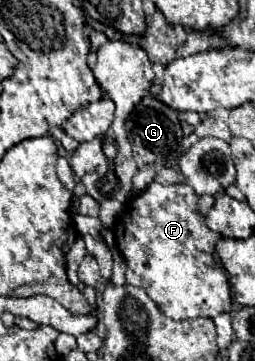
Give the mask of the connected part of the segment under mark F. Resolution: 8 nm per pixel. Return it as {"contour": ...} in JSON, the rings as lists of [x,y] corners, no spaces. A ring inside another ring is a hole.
{"contour":[[[151,182],[147,190],[131,202],[129,212],[113,228],[117,246],[127,264],[127,284],[143,288],[147,296],[159,306],[159,310],[173,320],[187,320],[197,316],[213,318],[221,312],[233,310],[227,274],[221,266],[213,264],[215,242],[221,236],[205,226],[205,220],[203,220],[203,214],[199,212],[197,202],[199,202],[199,196],[187,184],[179,182],[179,184],[163,186],[159,182]]]}

